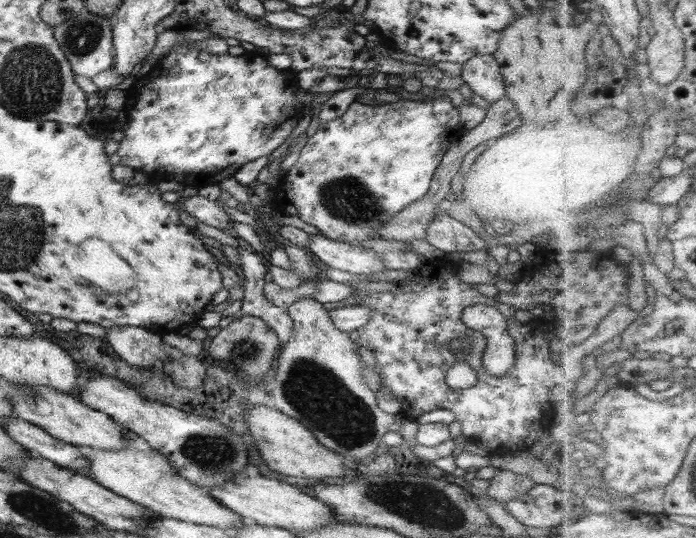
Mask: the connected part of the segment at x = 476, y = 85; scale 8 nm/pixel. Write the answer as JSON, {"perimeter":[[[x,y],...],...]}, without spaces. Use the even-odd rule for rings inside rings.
{"perimeter":[[[492,54],[470,57],[469,61],[462,63],[464,81],[472,89],[490,103],[494,103],[505,96],[505,84],[500,72],[500,63]]]}

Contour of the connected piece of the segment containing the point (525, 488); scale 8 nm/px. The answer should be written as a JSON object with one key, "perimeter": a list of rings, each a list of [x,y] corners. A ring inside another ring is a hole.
{"perimeter":[[[497,470],[489,483],[486,489],[488,495],[502,502],[525,495],[535,485],[530,477],[509,470]]]}

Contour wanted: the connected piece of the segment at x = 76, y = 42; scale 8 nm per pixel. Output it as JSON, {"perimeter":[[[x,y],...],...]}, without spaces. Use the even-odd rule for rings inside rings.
{"perimeter":[[[85,8],[82,13],[71,19],[66,19],[63,24],[54,27],[54,37],[76,74],[86,76],[86,78],[92,80],[92,77],[96,74],[112,68],[114,45],[110,17],[94,15]]]}

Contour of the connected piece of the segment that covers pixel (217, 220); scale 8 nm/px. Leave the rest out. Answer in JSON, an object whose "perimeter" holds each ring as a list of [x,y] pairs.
{"perimeter":[[[195,195],[188,198],[178,200],[180,209],[188,212],[194,218],[198,218],[199,222],[214,226],[214,228],[233,228],[234,221],[232,218],[219,206],[216,201],[209,200],[201,195]]]}

